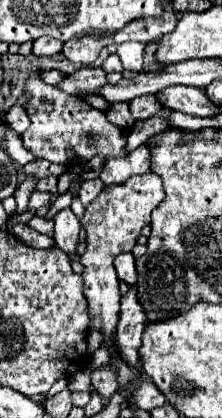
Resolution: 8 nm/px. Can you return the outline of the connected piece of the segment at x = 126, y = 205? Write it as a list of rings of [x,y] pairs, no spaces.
[[[153,172],[143,174],[143,176],[133,176],[125,184],[105,186],[103,192],[85,208],[85,214],[81,218],[81,226],[87,232],[87,250],[81,256],[81,264],[85,266],[83,280],[85,280],[85,298],[87,298],[89,316],[91,316],[91,330],[99,330],[103,334],[103,344],[99,350],[95,350],[91,354],[89,368],[111,366],[115,370],[119,392],[123,394],[125,402],[129,402],[129,396],[133,396],[133,388],[137,388],[137,384],[143,384],[145,378],[143,378],[143,372],[139,368],[129,368],[129,364],[125,364],[125,360],[121,360],[121,352],[117,352],[115,338],[117,338],[117,324],[119,324],[119,312],[121,312],[121,292],[119,292],[119,280],[117,280],[117,272],[113,268],[113,260],[117,254],[133,250],[135,240],[141,234],[141,228],[151,222],[151,212],[157,208],[157,204],[161,204],[163,196],[165,196],[165,192],[163,192],[163,184],[161,184],[161,176],[157,176]]]

